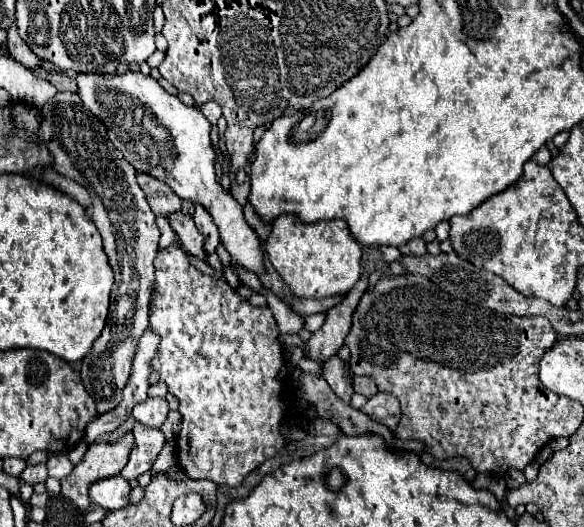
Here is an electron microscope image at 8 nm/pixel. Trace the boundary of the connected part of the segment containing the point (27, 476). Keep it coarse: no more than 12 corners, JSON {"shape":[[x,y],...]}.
{"shape":[[45,463],[29,465],[21,479],[29,485],[47,479]]}

